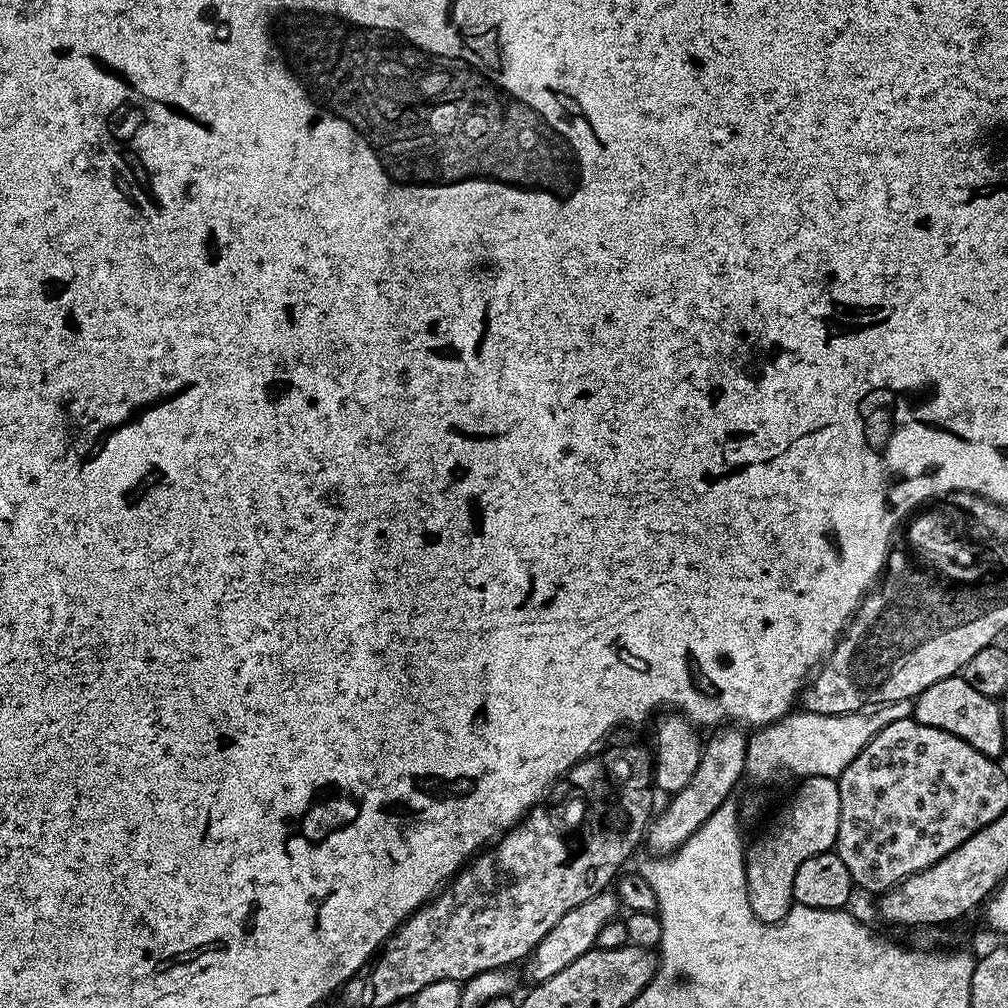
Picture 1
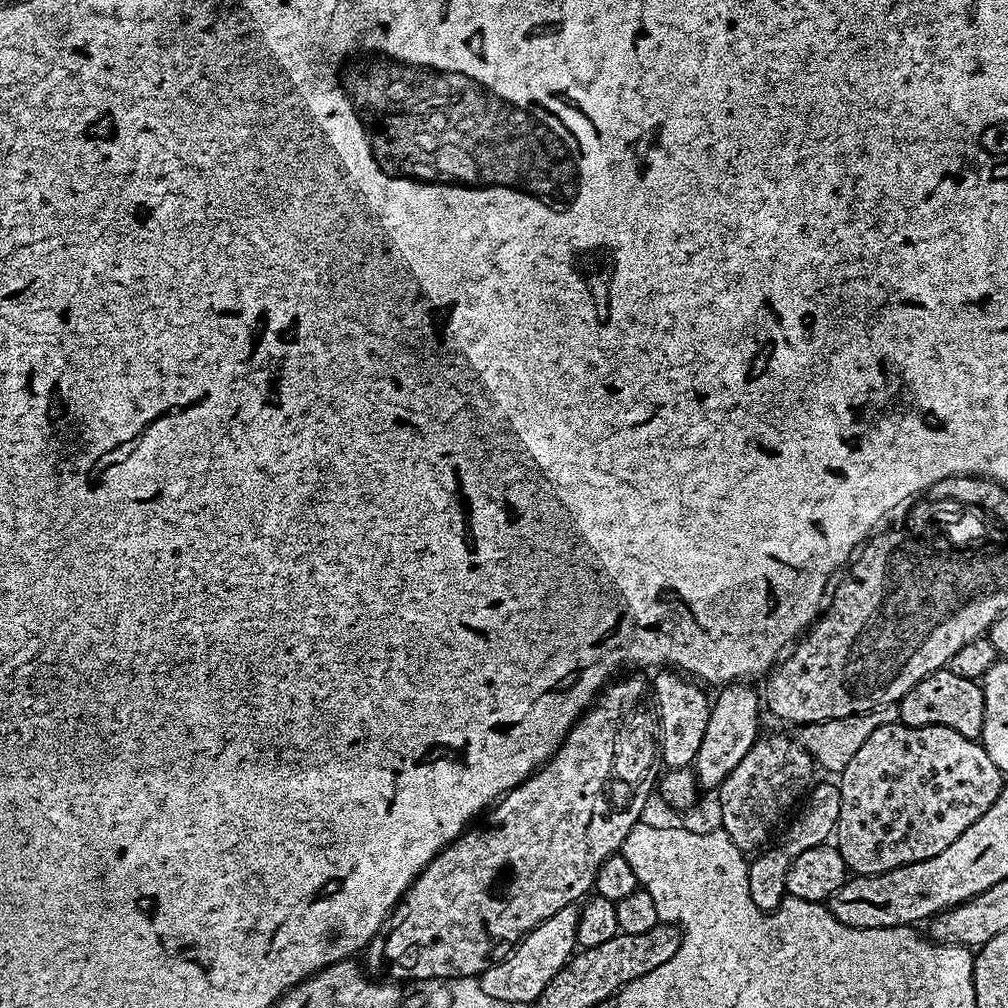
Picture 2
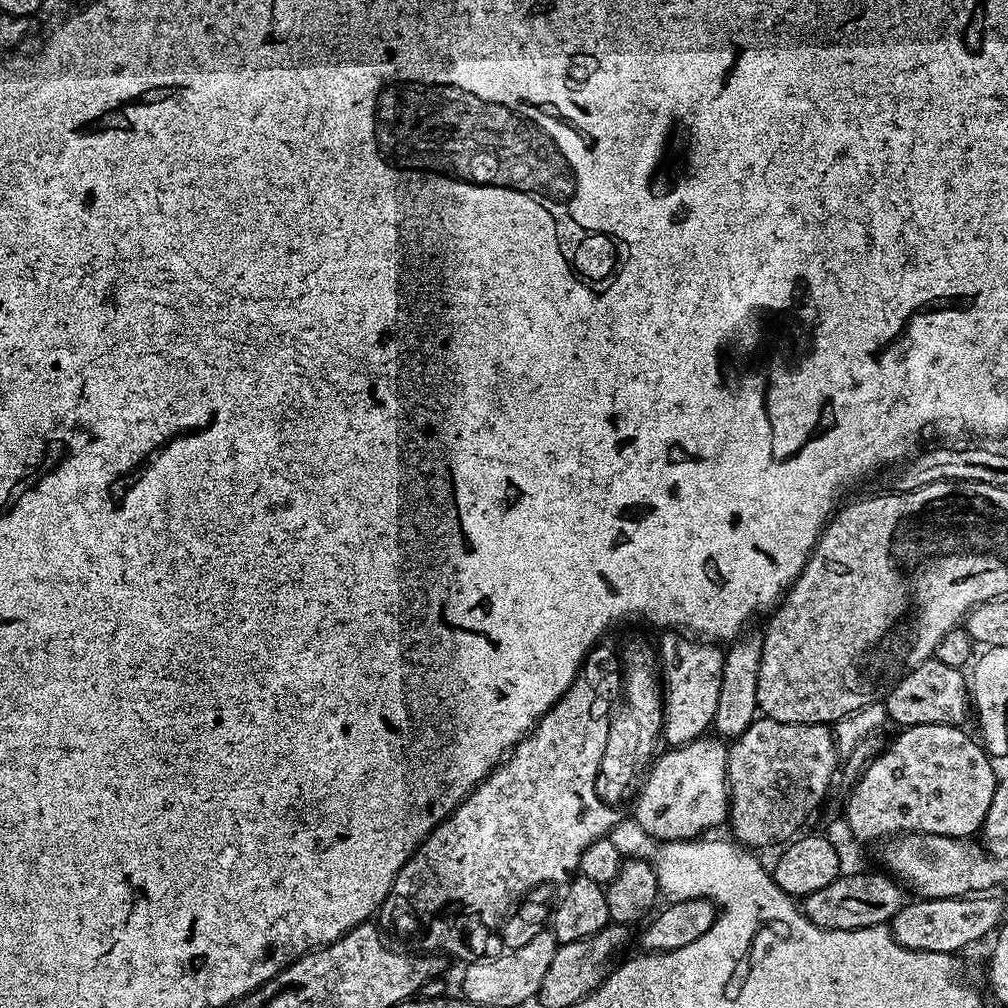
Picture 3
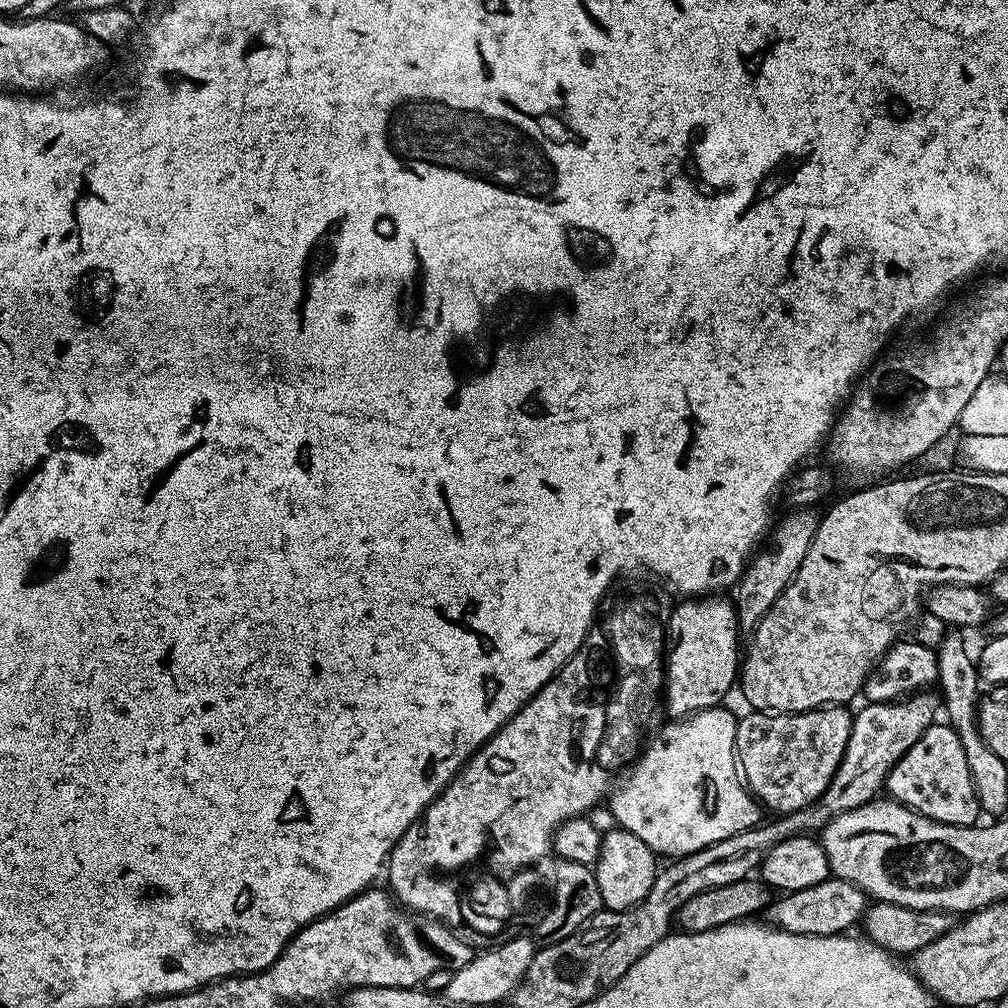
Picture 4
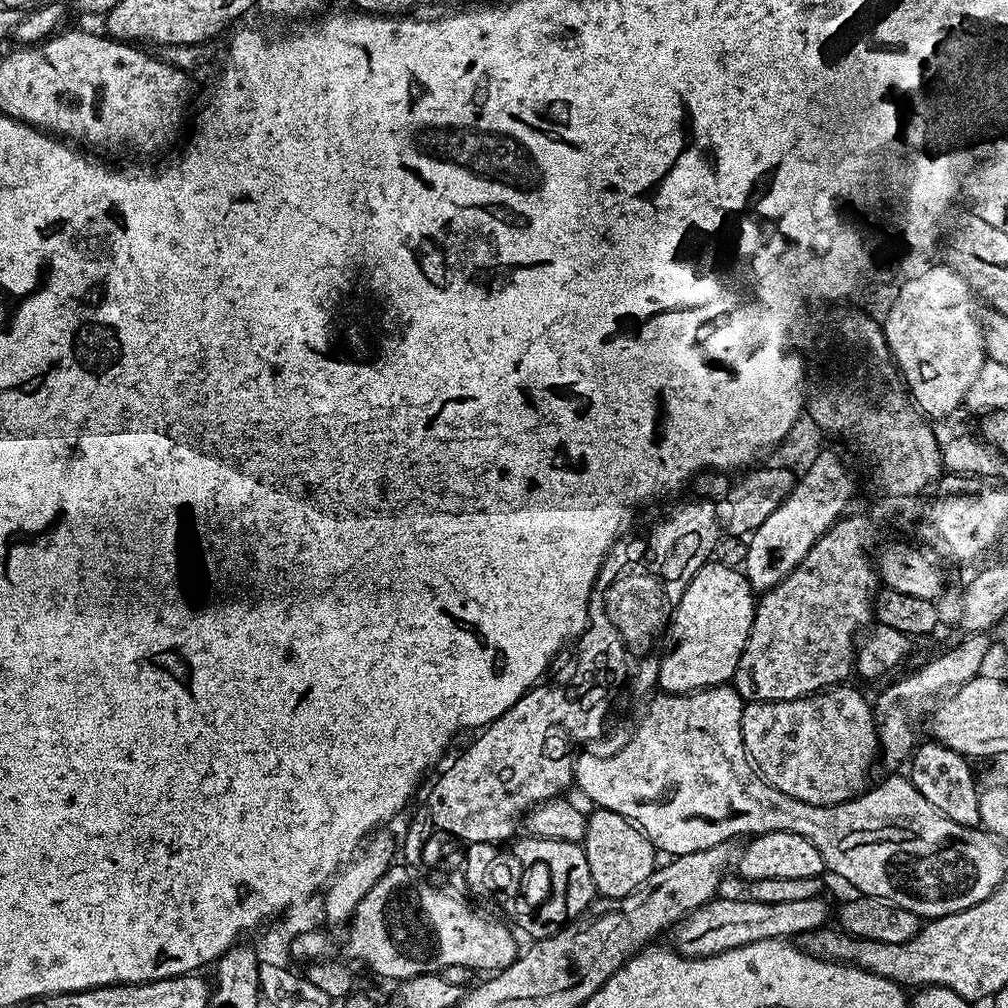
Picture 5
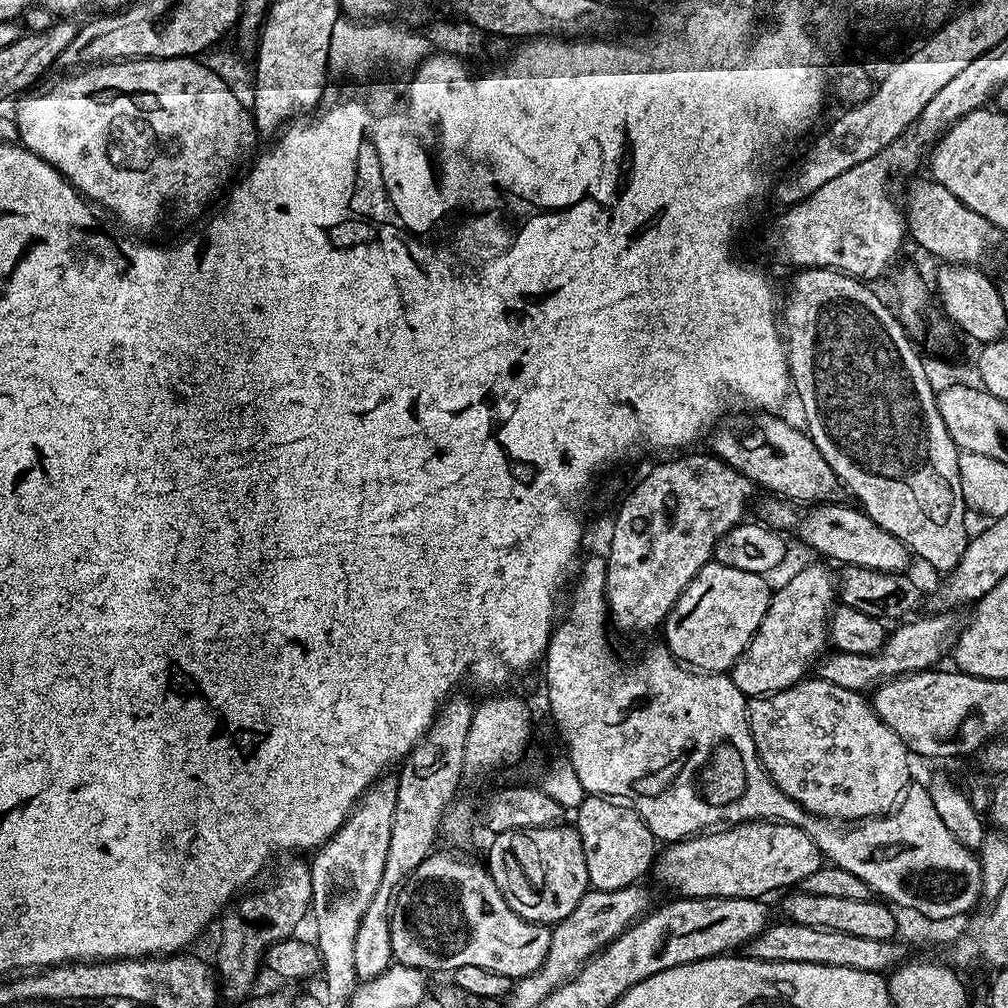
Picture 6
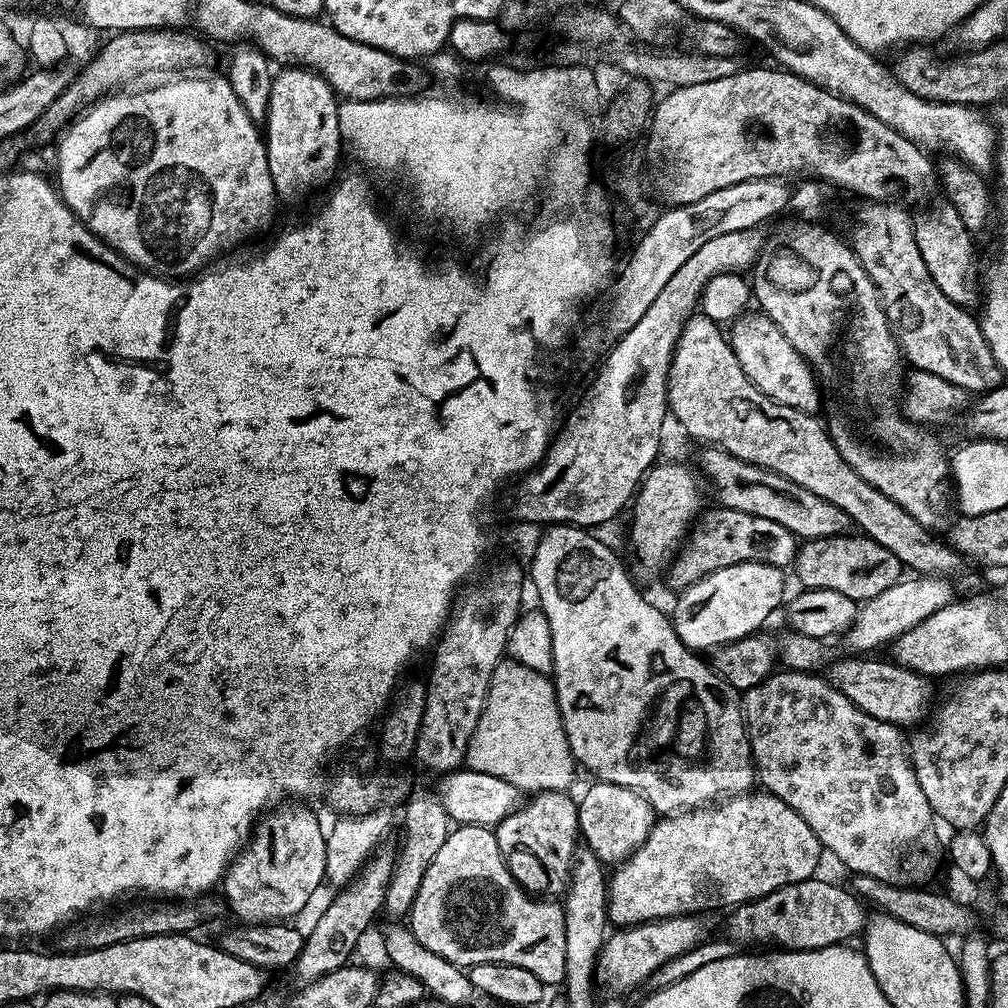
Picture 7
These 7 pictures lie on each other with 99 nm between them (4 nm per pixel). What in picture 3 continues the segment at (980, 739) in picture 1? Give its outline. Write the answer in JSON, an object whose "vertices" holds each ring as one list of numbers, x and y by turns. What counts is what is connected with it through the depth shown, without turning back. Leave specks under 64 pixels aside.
{"vertices":[[923,660,916,668,910,668,891,688,882,700,888,711,888,720,909,728,923,724,963,725,970,716,970,684,965,673,937,660]]}

